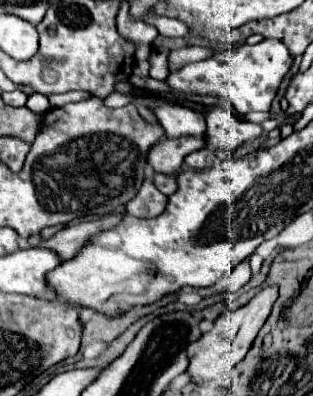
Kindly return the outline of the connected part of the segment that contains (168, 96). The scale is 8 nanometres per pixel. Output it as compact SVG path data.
M274 38L262 40L256 46L242 44L242 46L236 46L236 48L228 50L228 52L214 54L212 58L206 58L206 60L200 60L200 62L184 64L182 68L170 72L168 78L166 78L166 84L170 86L170 92L154 92L150 96L150 102L156 102L156 104L184 104L186 100L190 102L190 98L194 94L200 94L200 96L228 98L228 102L232 104L232 108L240 116L246 116L248 112L270 110L270 104L272 104L284 76L292 68L292 60L294 58L290 58L288 48Z

